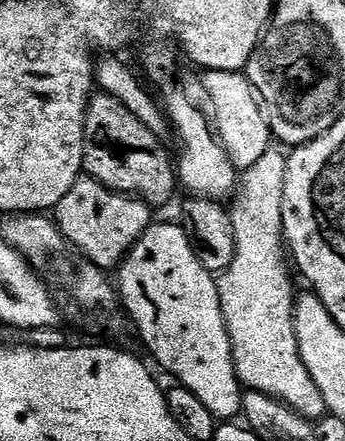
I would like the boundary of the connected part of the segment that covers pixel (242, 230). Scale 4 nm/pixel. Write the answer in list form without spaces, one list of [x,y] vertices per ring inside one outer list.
[[[268,148],[253,167],[241,172],[232,199],[234,205],[230,207],[236,254],[234,263],[218,277],[220,306],[241,386],[262,391],[262,395],[278,399],[307,421],[316,423],[328,413],[328,408],[322,391],[318,391],[310,371],[306,371],[306,363],[302,363],[294,335],[292,312],[296,309],[296,297],[288,274],[281,201],[287,156],[276,149]]]

